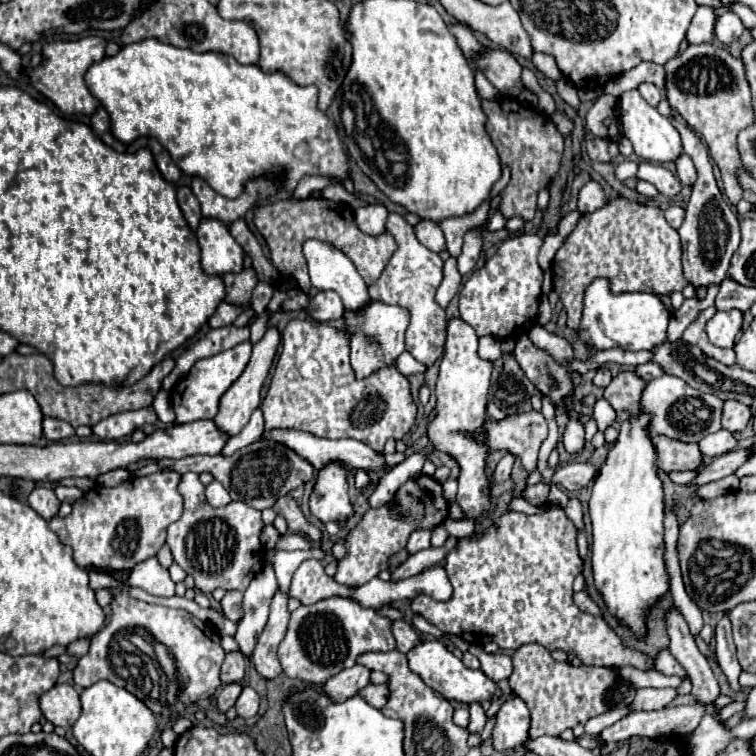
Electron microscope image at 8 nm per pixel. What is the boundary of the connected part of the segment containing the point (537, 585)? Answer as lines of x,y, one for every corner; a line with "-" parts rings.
544,504
540,514
522,514
506,512
496,518
484,532
458,540
456,548
448,554
448,578
454,586
454,594
448,602
432,600
426,594
420,594
412,600
414,614
420,614
430,624
442,632
456,634
468,644
486,644
496,642
504,650
516,650
524,644
540,644
546,650
564,650
566,654
578,656
586,666
636,666
640,670
650,668
650,658
626,648
620,638
610,630
610,626
592,614
578,610
572,602
572,582
582,572
582,558
578,554
578,528
566,516
564,508
556,504

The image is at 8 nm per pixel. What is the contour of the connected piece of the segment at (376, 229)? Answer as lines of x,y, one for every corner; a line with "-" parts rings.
382,204
366,206
366,208
362,206
356,210
358,228
370,236
380,236
382,232
386,232
386,218
388,218
388,210

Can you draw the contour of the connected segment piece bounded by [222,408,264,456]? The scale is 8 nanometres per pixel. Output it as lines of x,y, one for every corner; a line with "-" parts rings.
256,408
256,410
252,412
252,418
250,418
243,430
238,435
231,437
226,443
222,450
222,455
231,456
234,452
246,447
248,444
260,440
263,433
263,413
260,408

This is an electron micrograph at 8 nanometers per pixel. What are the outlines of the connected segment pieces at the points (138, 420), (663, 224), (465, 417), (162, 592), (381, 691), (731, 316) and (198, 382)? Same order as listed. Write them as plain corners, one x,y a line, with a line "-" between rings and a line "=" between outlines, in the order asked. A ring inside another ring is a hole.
142,408
134,412
120,412
120,414
108,416
100,420
92,430
94,430
94,436
100,440
118,440
118,438
124,438
126,434
132,434
136,428
144,424
154,424
156,420
158,416
152,408
=
626,198
610,200
602,210
584,214
578,226
568,234
564,244
558,248
552,272
554,292
558,292
566,312
568,326
578,330
578,318
582,314
582,290
586,282
594,278
610,278
612,290
620,292
650,292
656,296
670,296
688,286
682,274
682,246
678,232
666,222
664,212
656,206
642,206
-
564,286
570,288
564,294
=
460,318
448,322
448,344
444,358
440,362
440,376
436,382
436,416
428,422
428,440
434,450
450,454
458,466
458,496
456,502
462,506
468,518
480,516
488,500
488,478
484,474
488,454
492,452
486,440
486,420
488,420
488,388
490,388
492,362
486,362
478,356
478,336
472,326
466,326
=
156,558
138,562
130,572
128,584
142,588
144,592
148,592
152,596
162,596
162,598
174,596
174,582
170,580
168,570
158,566
=
370,684
370,686
366,686
366,688
362,688
358,694
368,702
368,704
372,704
374,708
382,708
384,704
386,704
386,700
388,700
388,686
386,684
380,684
380,686
376,686
376,684
=
740,310
716,312
712,316
712,320
706,322
706,334
714,346
732,348
736,334
740,332
740,326
742,326
742,312
=
242,342
230,350
224,350
216,356
198,360
192,370
188,372
188,376
182,380
180,384
180,408
174,408
176,412
176,422
184,424
184,422
196,422
196,420
212,420
214,414
218,412
218,400
220,396
234,384
234,380
238,380
238,376
244,372
248,360
250,360
250,352
252,352
252,344
250,342

